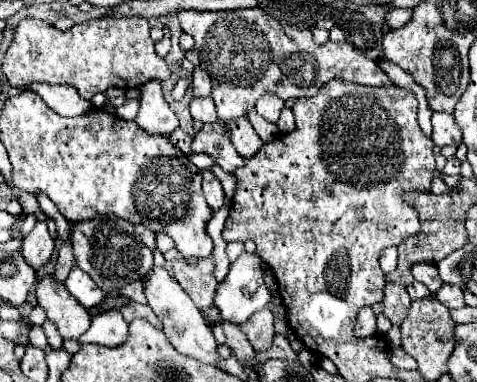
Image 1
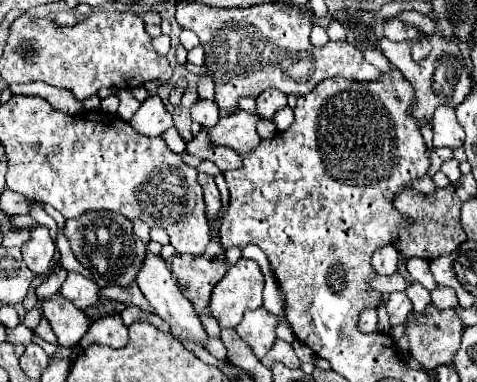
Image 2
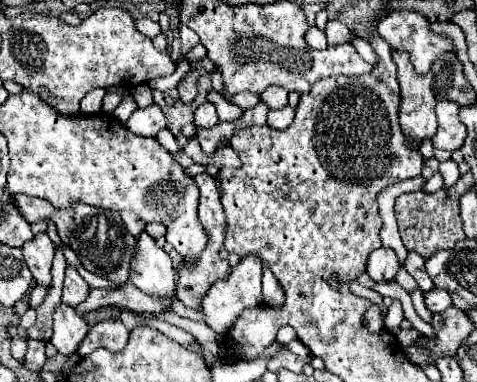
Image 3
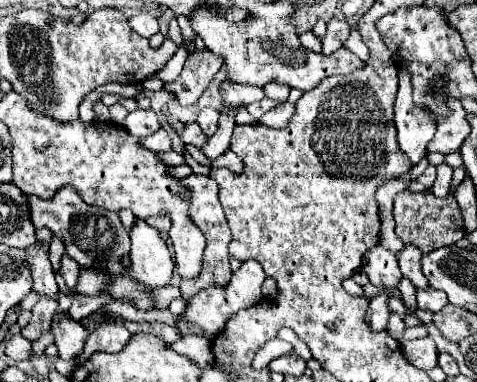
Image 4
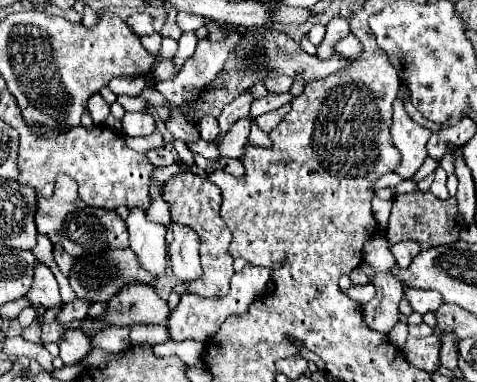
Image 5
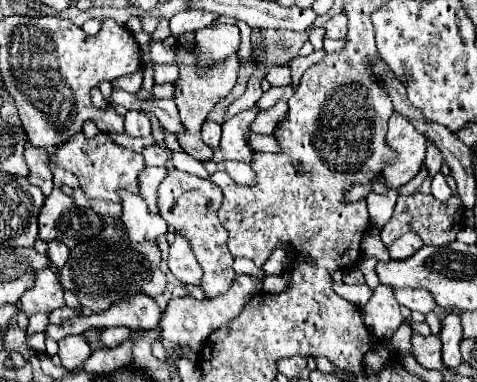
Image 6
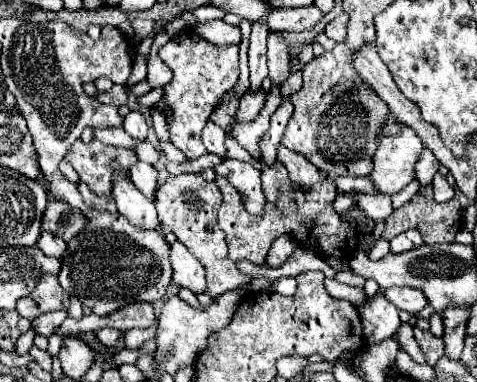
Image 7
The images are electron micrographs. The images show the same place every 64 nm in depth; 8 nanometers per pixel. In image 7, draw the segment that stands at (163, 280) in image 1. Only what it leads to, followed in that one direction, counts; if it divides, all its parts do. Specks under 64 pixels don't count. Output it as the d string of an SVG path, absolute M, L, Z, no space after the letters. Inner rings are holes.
M112 162L112 168L118 172L112 176L112 198L116 202L116 208L122 216L126 216L134 226L160 230L160 220L156 216L154 202L148 200L128 178L128 172L124 172L116 162Z

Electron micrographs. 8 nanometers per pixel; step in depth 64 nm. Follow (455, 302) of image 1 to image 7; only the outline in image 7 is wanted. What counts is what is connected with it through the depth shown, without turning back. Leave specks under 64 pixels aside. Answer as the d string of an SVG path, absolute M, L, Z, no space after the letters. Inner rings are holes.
M386 288L386 290L382 290L382 294L398 310L404 310L408 314L418 314L428 304L426 296L420 290L414 290L414 288Z

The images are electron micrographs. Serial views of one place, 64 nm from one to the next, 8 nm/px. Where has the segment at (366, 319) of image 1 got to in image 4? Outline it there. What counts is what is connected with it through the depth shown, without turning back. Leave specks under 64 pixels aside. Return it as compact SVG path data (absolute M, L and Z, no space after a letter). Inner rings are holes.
M370 300L370 304L368 304L368 324L374 332L386 330L390 314L392 312L388 310L388 300Z

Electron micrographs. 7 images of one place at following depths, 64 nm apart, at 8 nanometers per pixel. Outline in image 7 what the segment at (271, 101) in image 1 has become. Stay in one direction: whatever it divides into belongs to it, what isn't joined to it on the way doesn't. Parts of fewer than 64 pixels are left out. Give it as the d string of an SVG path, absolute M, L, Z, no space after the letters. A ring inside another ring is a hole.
M268 32L268 42L266 42L266 50L268 50L268 76L272 82L284 84L286 78L290 76L290 58L288 58L288 44L286 40L278 34L278 32Z

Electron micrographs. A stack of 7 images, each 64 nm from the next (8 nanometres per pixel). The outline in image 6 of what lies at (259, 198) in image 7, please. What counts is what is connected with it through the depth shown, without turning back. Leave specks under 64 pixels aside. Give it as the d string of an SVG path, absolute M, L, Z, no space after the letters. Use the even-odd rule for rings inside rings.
M204 162L204 168L214 174L218 170L224 170L236 184L242 184L242 186L252 186L256 184L256 174L252 172L252 166L250 164L244 164L244 162Z

